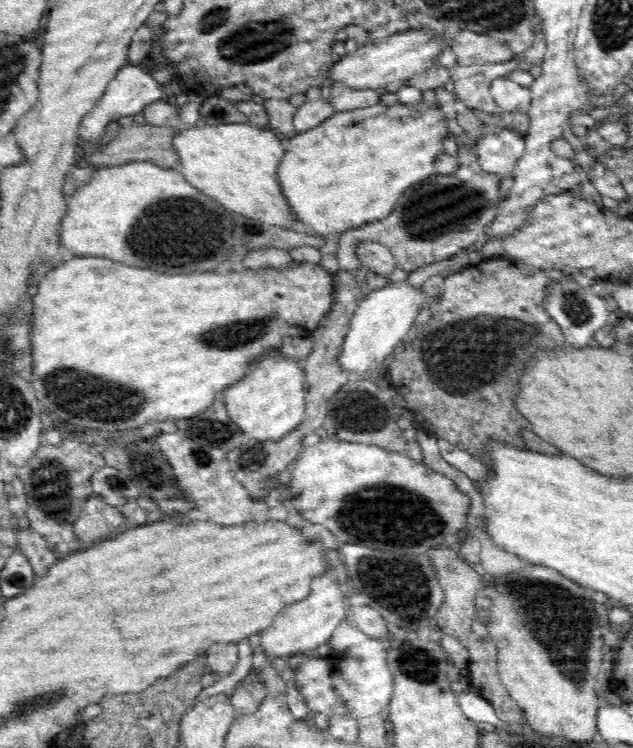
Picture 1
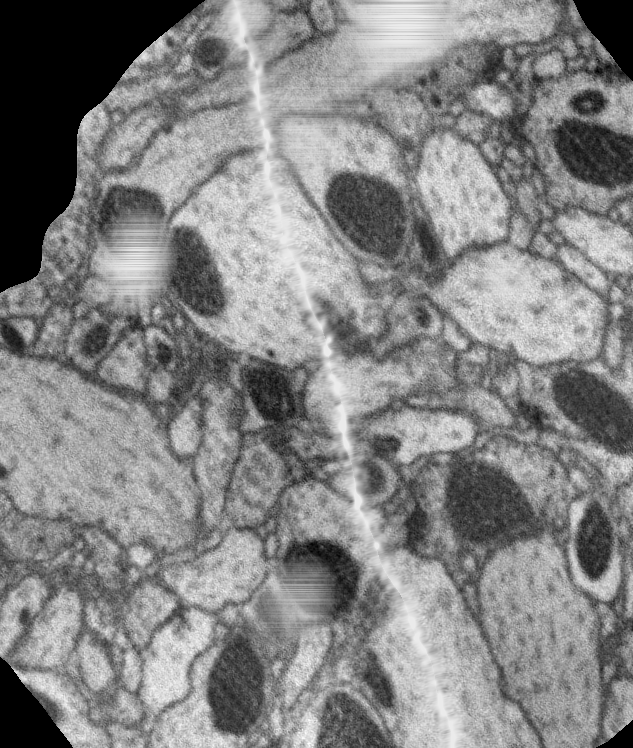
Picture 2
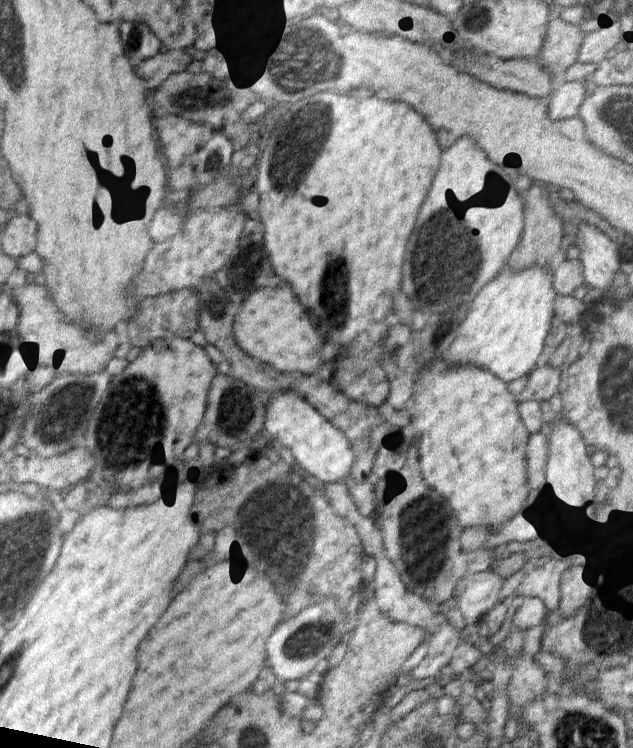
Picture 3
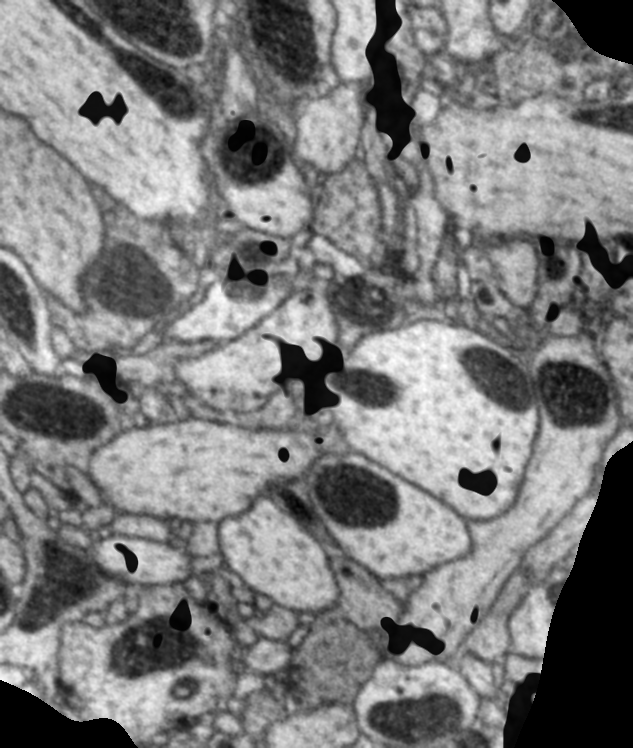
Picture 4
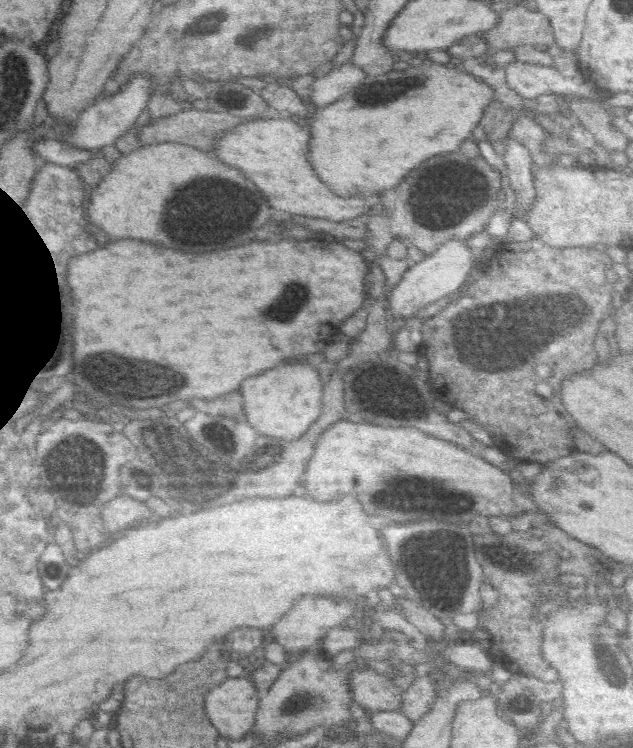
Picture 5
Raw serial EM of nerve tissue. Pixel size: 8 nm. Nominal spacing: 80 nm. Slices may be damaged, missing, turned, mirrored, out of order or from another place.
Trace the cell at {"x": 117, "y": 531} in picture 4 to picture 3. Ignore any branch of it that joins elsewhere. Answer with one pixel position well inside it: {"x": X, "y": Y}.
{"x": 537, "y": 464}

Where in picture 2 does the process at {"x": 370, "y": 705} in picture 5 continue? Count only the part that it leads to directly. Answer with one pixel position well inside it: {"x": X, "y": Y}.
{"x": 149, "y": 605}

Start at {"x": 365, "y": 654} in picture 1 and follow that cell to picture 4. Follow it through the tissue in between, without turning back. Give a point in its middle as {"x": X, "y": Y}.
{"x": 358, "y": 34}

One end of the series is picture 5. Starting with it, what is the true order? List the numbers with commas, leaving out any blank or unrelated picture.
5, 1, 3, 2, 4

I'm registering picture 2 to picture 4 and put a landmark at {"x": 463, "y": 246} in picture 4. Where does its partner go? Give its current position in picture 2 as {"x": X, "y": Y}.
{"x": 163, "y": 406}

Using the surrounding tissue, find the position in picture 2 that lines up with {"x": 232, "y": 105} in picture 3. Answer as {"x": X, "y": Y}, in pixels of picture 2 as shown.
{"x": 129, "y": 303}

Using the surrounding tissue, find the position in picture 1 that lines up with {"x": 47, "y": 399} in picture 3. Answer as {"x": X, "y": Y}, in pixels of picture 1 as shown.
{"x": 379, "y": 604}

